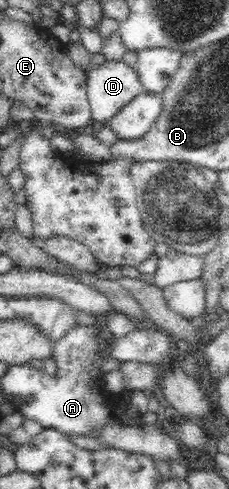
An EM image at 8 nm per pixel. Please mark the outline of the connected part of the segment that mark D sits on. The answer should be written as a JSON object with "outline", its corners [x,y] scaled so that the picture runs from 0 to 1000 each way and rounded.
{"outline":[[[463,125],[437,135],[393,137],[380,145],[380,174],[371,176],[406,258],[472,256],[493,239],[524,229],[590,196],[624,188],[585,137],[541,125]]]}

